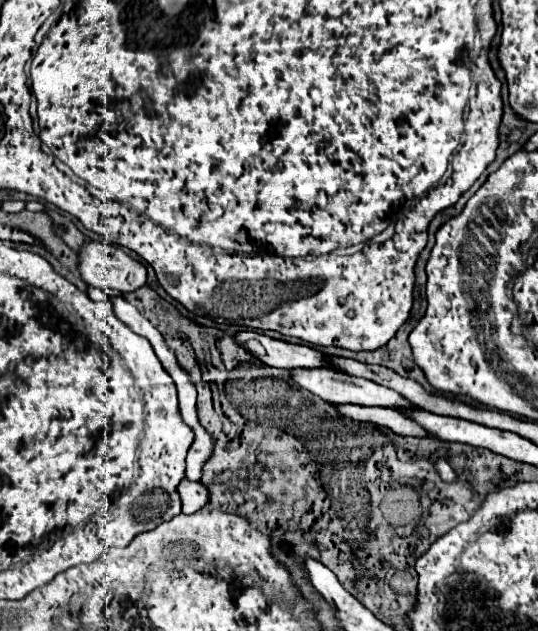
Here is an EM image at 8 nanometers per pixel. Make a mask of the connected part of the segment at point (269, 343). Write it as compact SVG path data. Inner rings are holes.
M238 331L232 337L238 345L242 345L246 351L250 351L254 357L270 367L328 367L324 355L306 345L294 345L258 331Z

